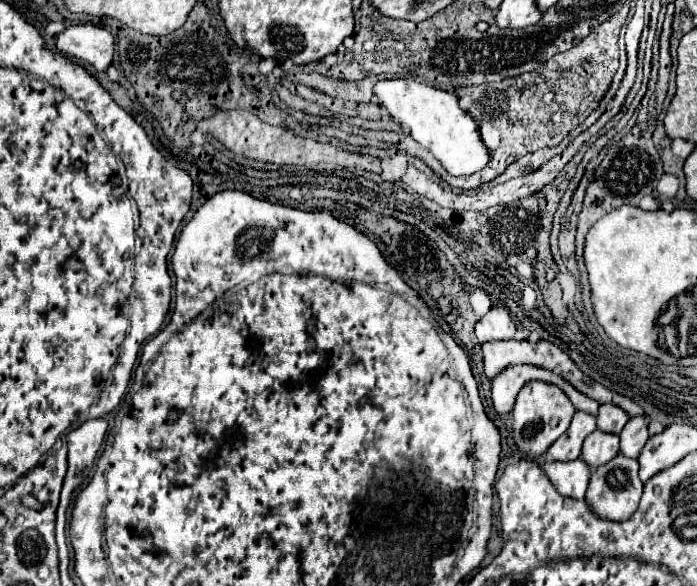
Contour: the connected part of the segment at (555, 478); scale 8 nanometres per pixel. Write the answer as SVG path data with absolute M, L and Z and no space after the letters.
M582 459L550 461L544 465L544 471L550 477L550 481L554 483L554 487L558 489L558 493L566 497L576 497L576 499L584 497L588 479L592 473L592 469L588 469L588 465L584 465Z

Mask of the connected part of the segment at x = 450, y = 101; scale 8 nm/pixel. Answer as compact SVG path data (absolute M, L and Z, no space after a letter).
M414 79L378 81L374 93L394 121L398 121L402 127L408 127L414 141L430 149L450 175L472 175L488 165L490 151L480 137L480 125L458 105L458 97L454 93Z

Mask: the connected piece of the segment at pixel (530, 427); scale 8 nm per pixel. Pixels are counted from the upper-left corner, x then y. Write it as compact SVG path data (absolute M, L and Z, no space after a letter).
M528 381L528 385L524 385L524 389L520 389L516 403L514 403L514 411L512 411L514 441L516 441L518 449L522 451L522 455L534 459L534 457L546 453L546 449L562 433L568 431L568 425L570 425L574 413L576 413L576 409L572 409L572 401L568 401L568 397L562 393L562 389L558 389L556 385L548 385L544 381Z

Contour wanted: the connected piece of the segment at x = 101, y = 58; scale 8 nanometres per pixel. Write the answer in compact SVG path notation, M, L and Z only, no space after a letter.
M92 23L72 25L56 37L56 49L94 67L94 71L106 71L114 57L114 37Z

